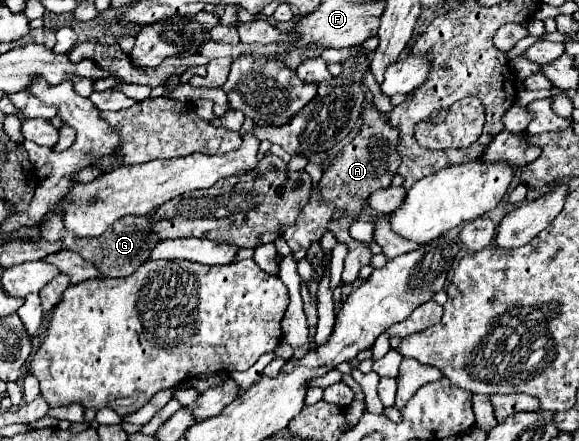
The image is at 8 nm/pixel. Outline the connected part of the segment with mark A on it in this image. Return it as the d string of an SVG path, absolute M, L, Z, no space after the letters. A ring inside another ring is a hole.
M365 104L361 122L363 124L361 124L361 130L357 132L357 136L333 160L329 160L329 164L319 180L319 190L311 190L309 202L299 212L295 224L283 232L283 238L287 240L287 244L293 252L299 248L309 250L309 246L313 242L321 242L321 236L325 232L333 232L337 242L347 244L347 250L349 250L345 256L343 282L353 282L357 278L359 268L369 264L371 256L373 256L365 244L361 244L349 236L349 226L355 220L359 220L359 214L361 214L363 206L367 204L371 192L391 186L391 180L395 178L397 168L401 164L401 156L397 150L399 130L393 124L389 124L387 114L383 114L375 104ZM335 210L343 212L343 216L337 220L333 218Z

